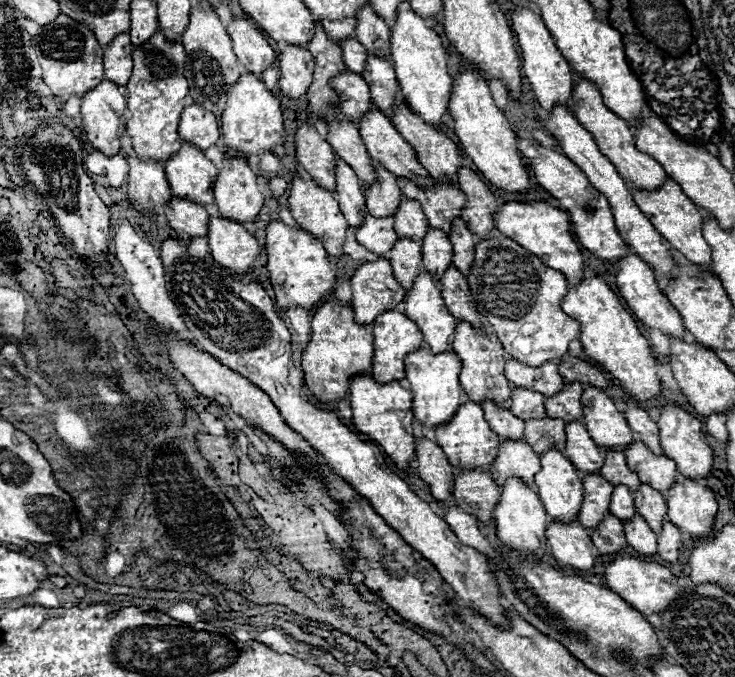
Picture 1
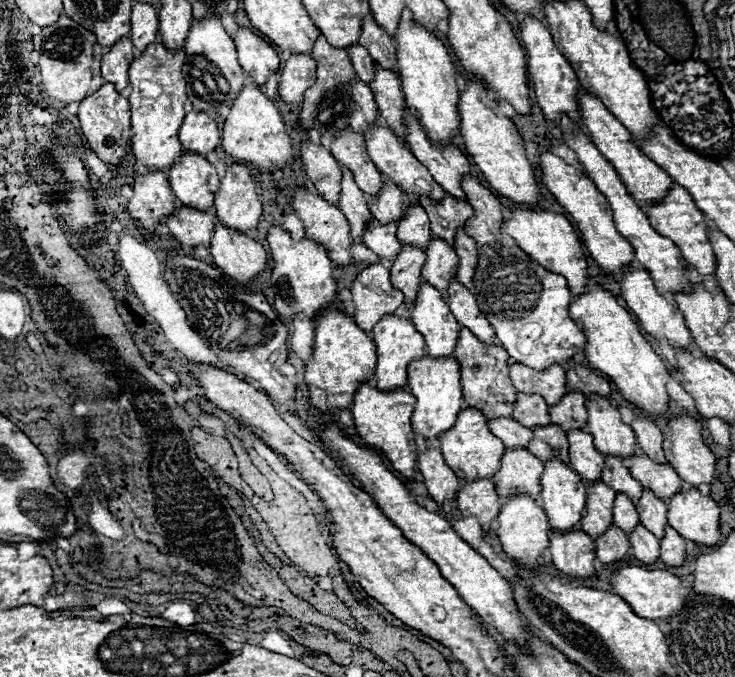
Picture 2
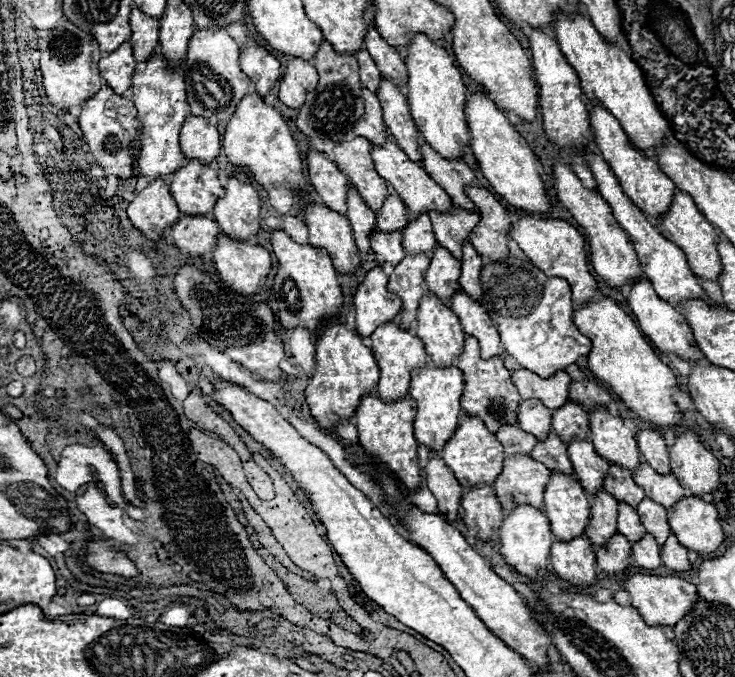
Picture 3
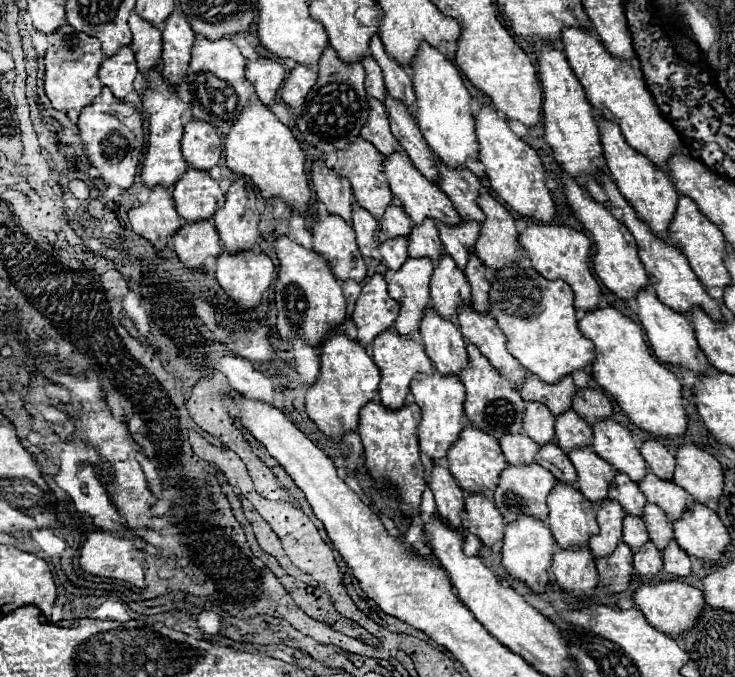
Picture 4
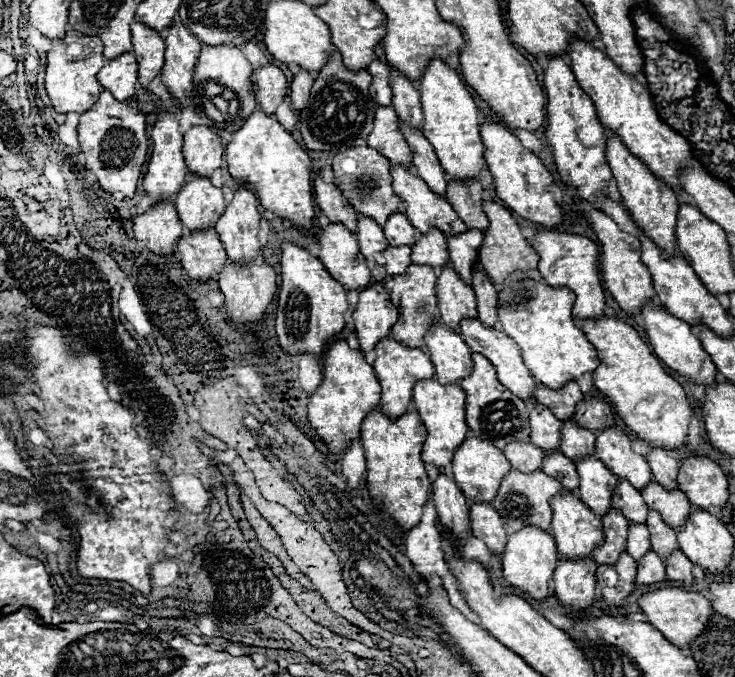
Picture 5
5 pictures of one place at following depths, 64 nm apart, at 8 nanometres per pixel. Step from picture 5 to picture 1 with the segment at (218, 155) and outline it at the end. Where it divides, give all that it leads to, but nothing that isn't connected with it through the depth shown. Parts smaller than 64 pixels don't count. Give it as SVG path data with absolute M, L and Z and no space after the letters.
M192 104L184 108L182 120L180 120L180 138L188 144L202 148L202 152L208 150L220 138L216 116L200 104Z

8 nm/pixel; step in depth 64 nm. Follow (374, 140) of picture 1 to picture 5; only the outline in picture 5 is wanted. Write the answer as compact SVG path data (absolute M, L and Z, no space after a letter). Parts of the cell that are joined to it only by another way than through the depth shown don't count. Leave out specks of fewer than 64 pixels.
M392 166L394 192L406 202L406 216L418 232L438 228L442 234L458 234L466 230L466 224L456 216L452 206L436 196L420 176L410 174L404 166Z

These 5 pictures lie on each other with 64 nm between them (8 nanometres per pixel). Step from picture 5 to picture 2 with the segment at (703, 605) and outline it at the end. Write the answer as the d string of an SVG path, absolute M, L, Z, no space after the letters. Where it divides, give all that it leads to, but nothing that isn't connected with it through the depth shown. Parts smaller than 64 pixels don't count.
M622 564L612 574L612 586L614 592L618 592L638 616L648 620L670 620L678 616L680 608L686 604L686 596L690 596L692 586L684 584L678 576L664 572L664 570L650 570L648 566L636 566L636 564Z

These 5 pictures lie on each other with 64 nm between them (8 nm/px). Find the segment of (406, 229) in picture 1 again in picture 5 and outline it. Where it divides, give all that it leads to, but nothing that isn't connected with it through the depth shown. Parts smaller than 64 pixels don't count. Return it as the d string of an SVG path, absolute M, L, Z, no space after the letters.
M430 228L428 234L422 234L412 248L412 264L426 264L430 268L444 268L450 262L446 248L446 238L440 230Z

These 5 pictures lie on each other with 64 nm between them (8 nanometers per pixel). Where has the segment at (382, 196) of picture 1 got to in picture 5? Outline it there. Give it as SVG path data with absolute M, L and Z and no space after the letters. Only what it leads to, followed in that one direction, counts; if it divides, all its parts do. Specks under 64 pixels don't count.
M392 214L384 226L384 234L390 246L414 246L418 240L418 232L408 222L404 214Z

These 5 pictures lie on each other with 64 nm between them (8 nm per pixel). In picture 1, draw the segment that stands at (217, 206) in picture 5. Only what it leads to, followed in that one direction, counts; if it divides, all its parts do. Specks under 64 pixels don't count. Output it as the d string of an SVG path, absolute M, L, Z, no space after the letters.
M182 144L180 152L172 156L166 164L166 176L172 188L172 194L196 204L214 202L214 180L218 176L216 166L206 160L204 152L190 144Z

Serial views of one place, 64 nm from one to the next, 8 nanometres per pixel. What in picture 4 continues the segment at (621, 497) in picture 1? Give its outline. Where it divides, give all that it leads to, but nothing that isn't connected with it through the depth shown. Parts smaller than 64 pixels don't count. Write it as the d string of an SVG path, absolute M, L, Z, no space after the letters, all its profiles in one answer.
M626 514L626 518L624 518L624 542L630 546L630 550L636 552L638 548L642 548L642 544L646 544L646 540L650 540L650 538L648 538L648 530L646 530L642 518Z

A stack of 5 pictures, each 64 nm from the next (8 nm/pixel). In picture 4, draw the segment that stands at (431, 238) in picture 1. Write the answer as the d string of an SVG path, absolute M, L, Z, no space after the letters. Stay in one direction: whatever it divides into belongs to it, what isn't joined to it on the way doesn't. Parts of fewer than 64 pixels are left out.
M444 254L434 268L430 280L430 296L438 314L446 316L448 320L458 316L458 308L462 308L462 304L472 304L470 286L466 284L462 270L448 254Z

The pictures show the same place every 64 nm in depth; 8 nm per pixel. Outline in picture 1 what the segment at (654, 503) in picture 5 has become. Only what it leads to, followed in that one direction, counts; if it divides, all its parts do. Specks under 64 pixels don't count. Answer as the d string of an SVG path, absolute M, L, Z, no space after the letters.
M638 440L632 442L624 450L624 454L628 458L630 468L634 468L634 472L638 474L640 482L646 482L652 488L658 488L658 492L666 494L666 488L670 488L670 484L674 484L674 480L678 480L674 460L670 460L666 456L654 456Z

